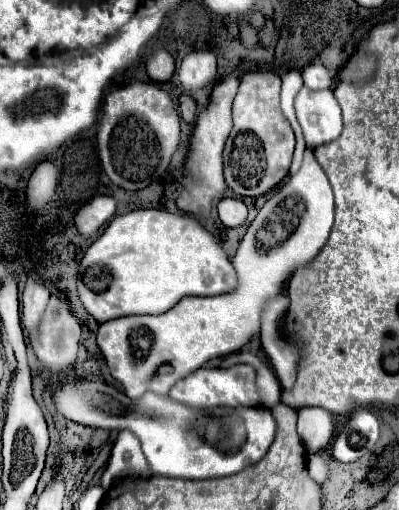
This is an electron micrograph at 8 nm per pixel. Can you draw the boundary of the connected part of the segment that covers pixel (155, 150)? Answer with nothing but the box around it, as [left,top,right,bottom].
[97,80,181,190]

